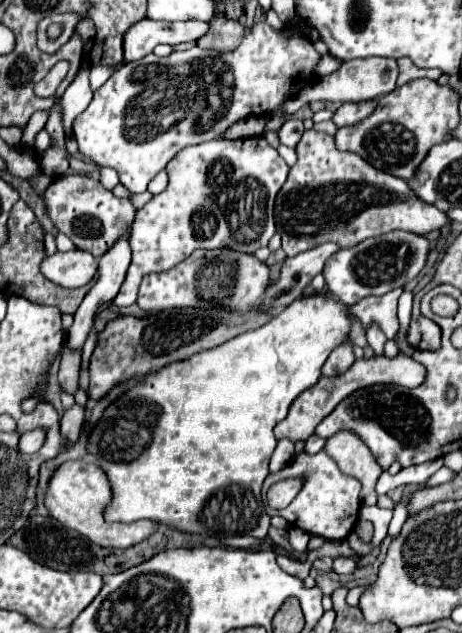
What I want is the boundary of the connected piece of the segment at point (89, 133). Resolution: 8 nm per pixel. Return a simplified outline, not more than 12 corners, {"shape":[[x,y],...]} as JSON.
{"shape":[[297,31],[149,53],[73,121],[131,193],[317,75]]}

